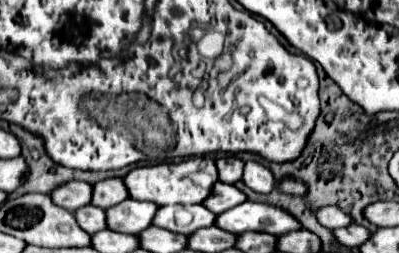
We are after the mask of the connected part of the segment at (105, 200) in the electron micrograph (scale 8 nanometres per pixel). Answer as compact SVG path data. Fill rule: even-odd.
M109 178L93 184L93 200L91 204L97 208L109 208L129 198L129 192L123 184L123 178Z

